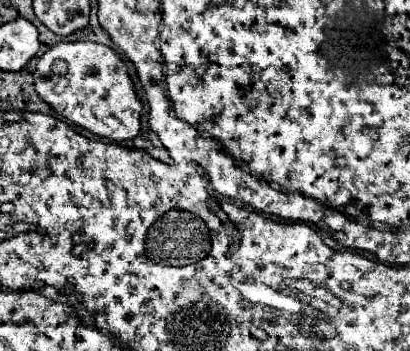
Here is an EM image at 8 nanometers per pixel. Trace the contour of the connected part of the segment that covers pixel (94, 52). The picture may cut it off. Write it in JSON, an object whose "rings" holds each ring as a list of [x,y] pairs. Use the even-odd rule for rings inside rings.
{"rings":[[[76,41],[50,47],[34,71],[36,93],[62,117],[100,137],[114,141],[134,139],[140,131],[142,103],[134,91],[124,61],[106,45]]]}

